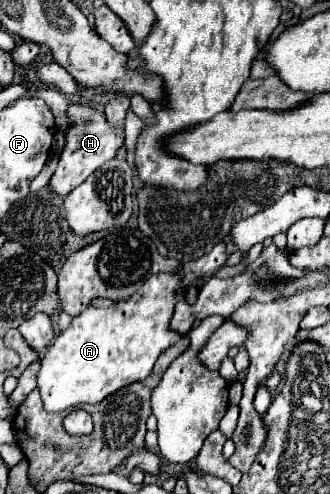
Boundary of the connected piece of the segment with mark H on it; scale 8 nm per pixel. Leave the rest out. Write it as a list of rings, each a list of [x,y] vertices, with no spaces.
[[[73,104],[69,108],[69,120],[71,120],[71,126],[67,132],[67,142],[61,152],[59,166],[49,182],[49,190],[57,196],[67,196],[73,188],[77,188],[83,180],[87,180],[87,176],[91,172],[95,172],[101,164],[115,158],[117,150],[121,148],[121,144],[125,140],[123,130],[111,128],[111,124],[107,124],[107,118],[101,112],[97,112],[85,104]]]

